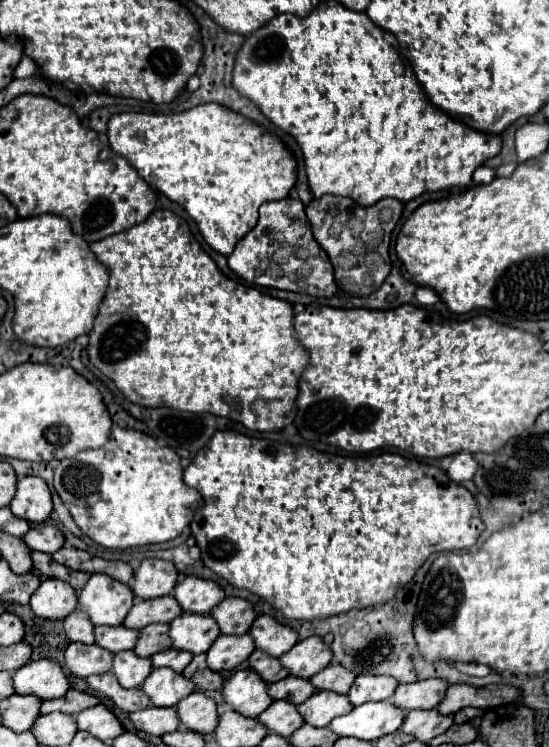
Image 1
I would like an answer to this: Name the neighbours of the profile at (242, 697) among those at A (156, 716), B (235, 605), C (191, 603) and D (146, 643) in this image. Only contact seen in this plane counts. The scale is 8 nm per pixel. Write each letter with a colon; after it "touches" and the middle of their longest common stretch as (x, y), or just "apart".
A: apart
B: apart
C: apart
D: apart

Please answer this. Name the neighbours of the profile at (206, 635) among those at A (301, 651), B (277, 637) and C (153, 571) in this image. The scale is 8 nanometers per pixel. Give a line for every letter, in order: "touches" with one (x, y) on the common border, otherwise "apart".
A: apart
B: apart
C: apart

